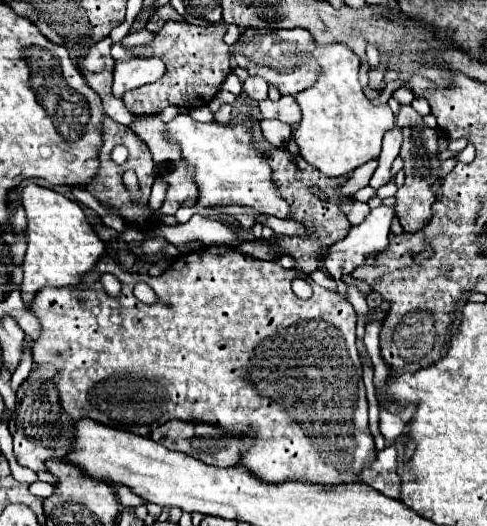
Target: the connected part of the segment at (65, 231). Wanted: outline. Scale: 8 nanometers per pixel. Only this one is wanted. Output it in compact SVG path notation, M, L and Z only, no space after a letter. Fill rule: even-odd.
M28 183L22 189L22 207L26 211L26 221L28 221L28 229L26 229L28 249L22 263L24 281L20 289L22 289L22 299L28 305L34 293L44 287L78 285L82 273L90 271L94 263L102 257L104 243L92 231L92 225L88 223L80 205L54 189Z

